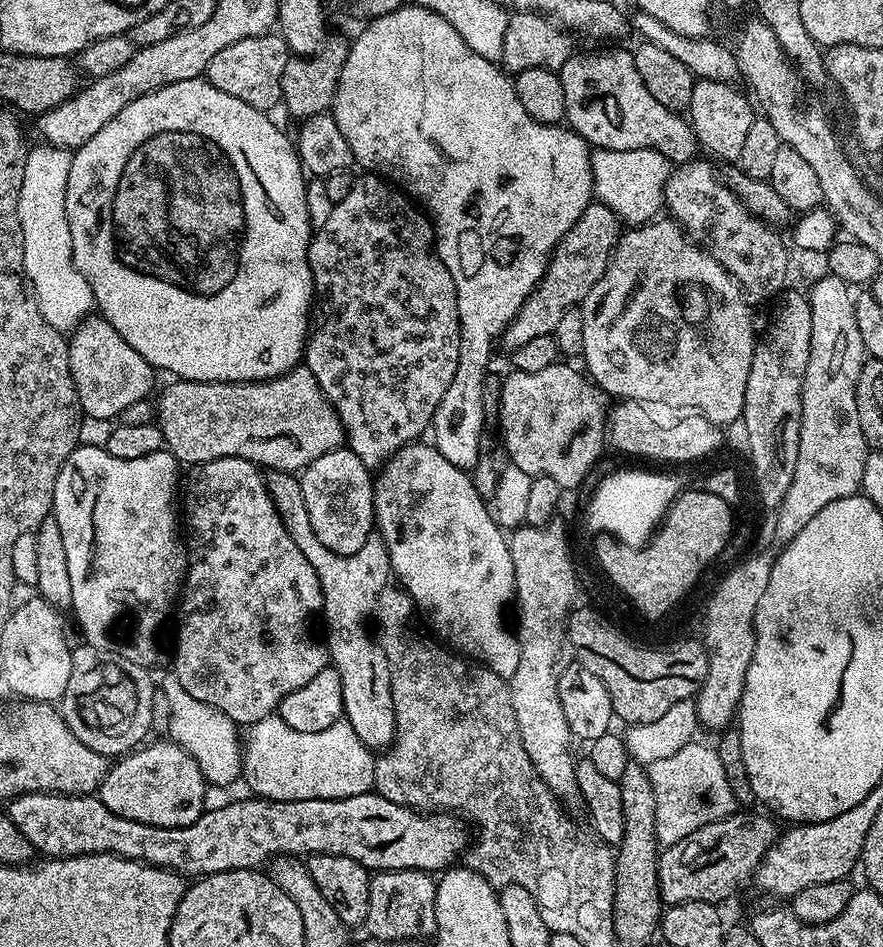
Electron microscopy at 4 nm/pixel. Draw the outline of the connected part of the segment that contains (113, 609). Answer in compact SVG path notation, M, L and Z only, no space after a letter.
M87 442L81 443L66 458L62 470L58 474L58 482L54 486L51 515L56 517L58 526L62 530L62 543L66 546L66 562L70 569L70 586L73 587L71 615L76 615L80 628L84 631L84 640L105 650L115 650L123 655L124 659L141 666L152 666L156 660L156 644L152 641L152 631L160 624L160 616L173 611L178 597L182 592L182 585L186 575L186 548L182 538L176 534L176 520L178 524L178 500L174 498L176 488L176 468L178 462L171 452L161 450L154 454L146 454L146 458L114 458L103 446L96 448Z

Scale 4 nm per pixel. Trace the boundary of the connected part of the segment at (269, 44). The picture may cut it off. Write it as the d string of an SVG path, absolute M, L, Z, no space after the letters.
M278 34L259 36L258 38L242 38L242 42L234 42L234 46L226 46L210 61L206 79L218 90L231 94L246 106L254 106L260 112L268 112L281 103L282 70L286 70L286 62L290 53L286 42Z

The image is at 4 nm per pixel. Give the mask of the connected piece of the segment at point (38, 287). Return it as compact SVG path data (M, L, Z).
M33 147L28 153L26 174L22 178L22 194L18 198L18 218L22 222L22 238L24 239L24 275L32 285L32 292L38 301L38 310L42 310L42 318L50 322L59 332L68 334L87 320L94 308L92 291L72 261L72 239L70 238L70 222L66 218L66 186L70 178L72 158L67 148Z

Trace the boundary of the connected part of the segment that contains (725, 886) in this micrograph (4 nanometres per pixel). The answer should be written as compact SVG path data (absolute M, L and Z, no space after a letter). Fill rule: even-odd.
M737 810L731 816L702 826L702 830L694 830L694 834L686 834L686 838L667 845L661 851L658 890L665 905L710 902L720 906L747 880L749 883L755 877L756 867L776 843L778 827L771 815L754 811Z

